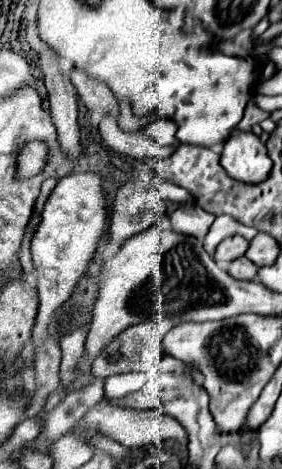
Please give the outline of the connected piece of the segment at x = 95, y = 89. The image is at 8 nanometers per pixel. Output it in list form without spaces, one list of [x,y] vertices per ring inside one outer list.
[[[71,68],[71,82],[83,100],[83,104],[89,110],[101,110],[101,112],[117,112],[119,104],[113,92],[99,82],[97,78],[91,78],[87,72],[81,72],[81,68]]]

